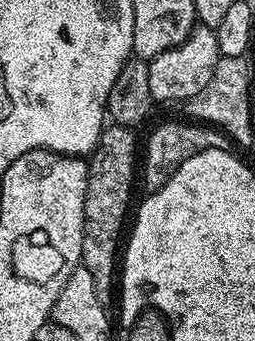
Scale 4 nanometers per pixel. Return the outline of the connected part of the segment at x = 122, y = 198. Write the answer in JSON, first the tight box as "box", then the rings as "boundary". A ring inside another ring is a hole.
{"box":[81,124,140,302],"boundary":[[[111,124],[103,128],[98,146],[89,154],[88,187],[84,199],[84,239],[82,240],[81,268],[92,271],[92,283],[96,283],[96,295],[102,302],[110,301],[110,288],[116,285],[116,270],[120,265],[120,241],[122,224],[127,224],[130,209],[130,192],[136,185],[136,162],[140,157],[140,141],[134,138],[135,130],[125,125]]]}

